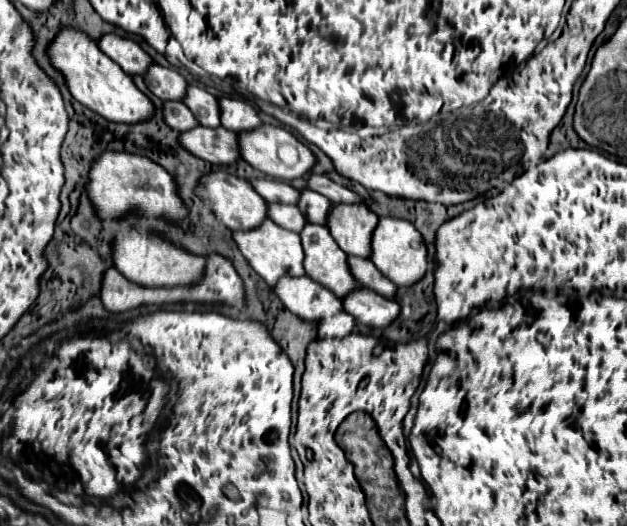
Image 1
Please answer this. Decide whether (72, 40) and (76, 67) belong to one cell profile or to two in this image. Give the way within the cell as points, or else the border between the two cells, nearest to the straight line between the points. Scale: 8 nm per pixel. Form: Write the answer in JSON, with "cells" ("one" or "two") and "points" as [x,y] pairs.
{"cells":"one","points":[[72,52]]}

